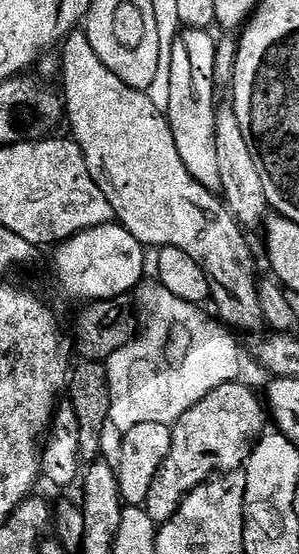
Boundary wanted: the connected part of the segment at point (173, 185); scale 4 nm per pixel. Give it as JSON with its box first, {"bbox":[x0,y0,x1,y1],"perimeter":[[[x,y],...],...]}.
{"bbox":[59,31,265,333],"perimeter":[[[84,31],[70,32],[60,45],[59,72],[62,77],[65,75],[63,112],[67,124],[73,127],[72,139],[83,150],[83,158],[87,162],[87,170],[91,170],[91,178],[95,178],[95,186],[99,186],[107,202],[111,202],[116,223],[123,225],[141,244],[183,250],[183,254],[195,258],[207,274],[211,300],[217,303],[216,315],[222,324],[238,333],[253,332],[262,327],[265,319],[263,310],[259,308],[259,271],[253,265],[253,252],[245,241],[246,233],[222,201],[191,178],[187,166],[183,166],[183,158],[179,158],[179,146],[175,146],[171,126],[162,109],[157,108],[142,89],[127,86],[115,78],[115,74],[99,62],[95,50],[91,50],[91,42]]]}

